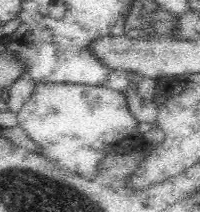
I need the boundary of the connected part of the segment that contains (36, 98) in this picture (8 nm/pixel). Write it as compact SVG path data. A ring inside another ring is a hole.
M37 82L34 94L17 112L18 124L41 148L41 154L60 168L86 178L96 176L96 164L113 144L136 135L138 121L132 116L121 91L103 86Z

